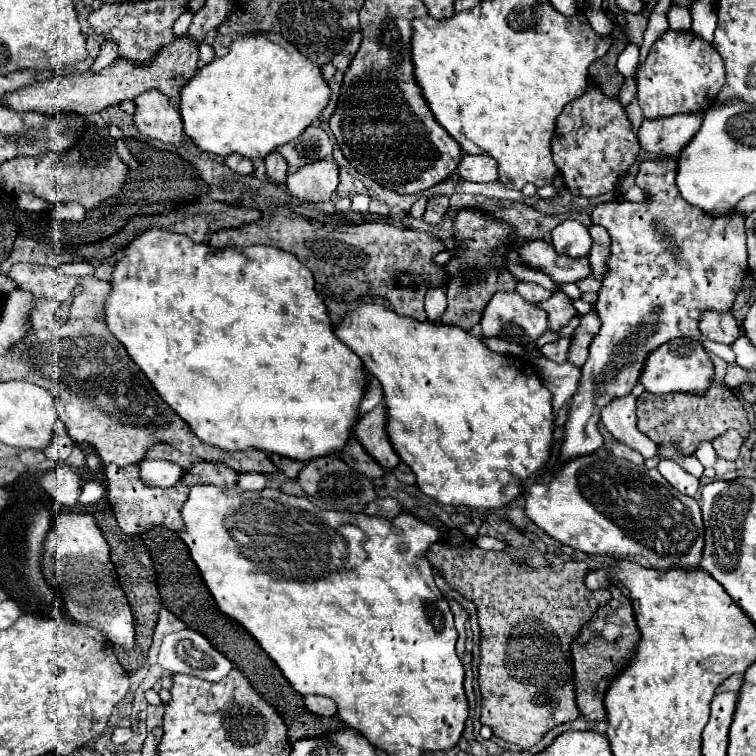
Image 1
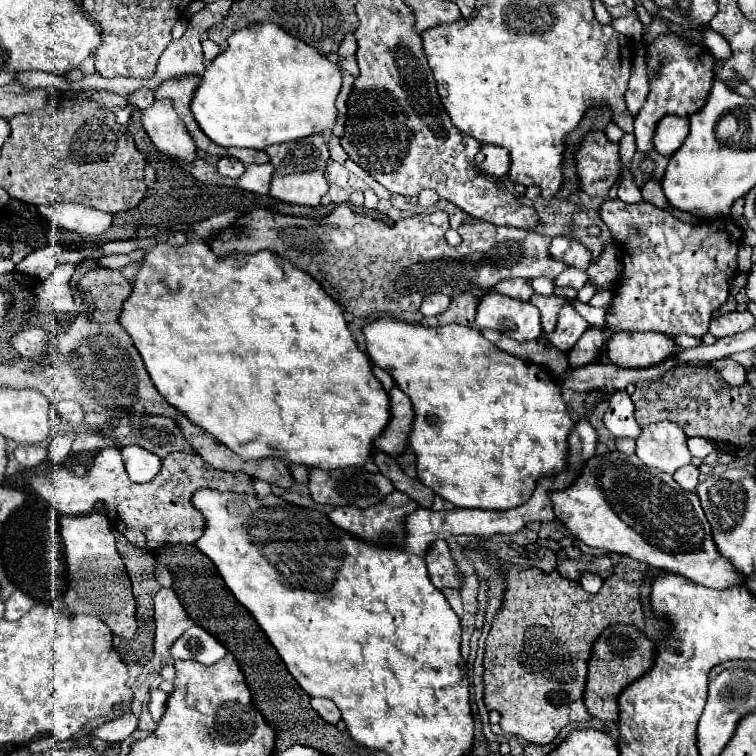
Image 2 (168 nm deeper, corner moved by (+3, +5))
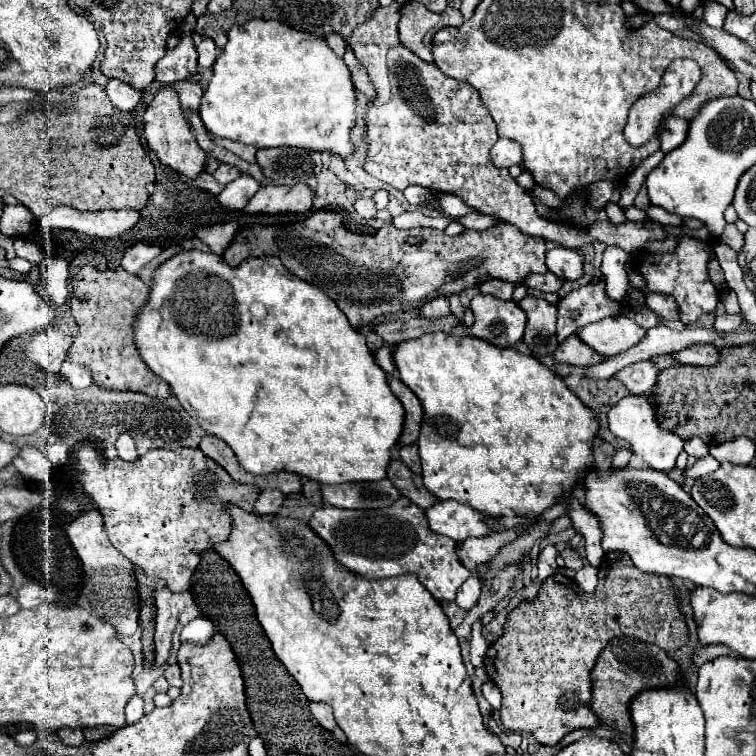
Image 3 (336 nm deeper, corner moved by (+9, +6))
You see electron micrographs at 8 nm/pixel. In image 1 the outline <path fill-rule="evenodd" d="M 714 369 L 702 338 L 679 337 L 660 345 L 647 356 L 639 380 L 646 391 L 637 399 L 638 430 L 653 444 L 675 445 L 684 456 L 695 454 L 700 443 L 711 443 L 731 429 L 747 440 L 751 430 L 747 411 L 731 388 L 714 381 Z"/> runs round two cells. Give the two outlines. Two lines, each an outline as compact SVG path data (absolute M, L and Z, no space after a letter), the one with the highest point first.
M679 337L660 345L660 349L647 356L643 375L639 383L646 391L656 395L668 393L688 393L689 395L707 395L715 380L714 364L709 352L705 350L702 338Z
M715 381L712 382L707 395L697 396L680 392L656 395L645 391L636 404L638 430L648 436L653 444L675 445L684 456L695 454L700 443L711 443L731 429L737 430L744 441L747 440L751 424L746 412L743 404L732 393L732 389Z

